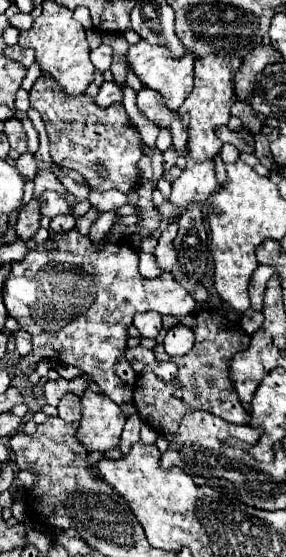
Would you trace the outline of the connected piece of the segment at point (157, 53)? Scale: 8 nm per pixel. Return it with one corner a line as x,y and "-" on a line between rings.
145,41
131,45
127,51
127,63
133,67
133,73
141,79
143,87
157,91
161,95
165,107
169,107
171,111
179,109
179,105
185,101
185,97
189,95
189,91
193,87
193,61
195,61
195,55
191,51
187,51
185,57
181,57
181,59
173,59
169,55
167,47
149,45

